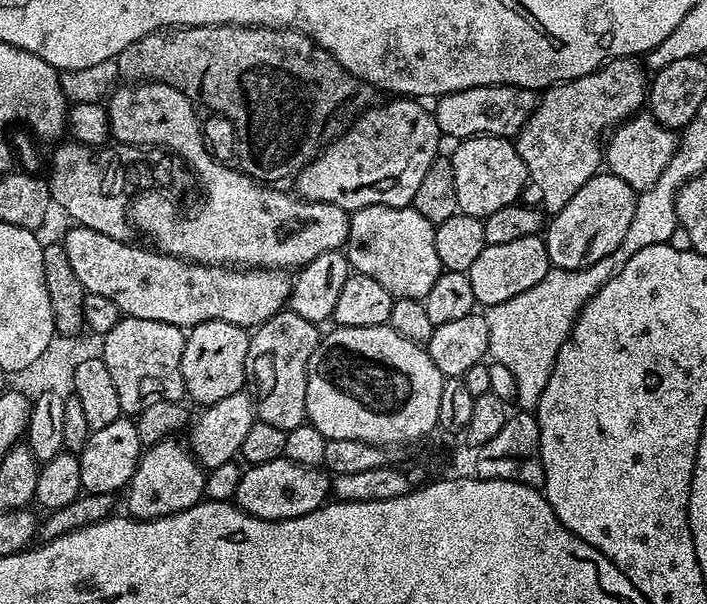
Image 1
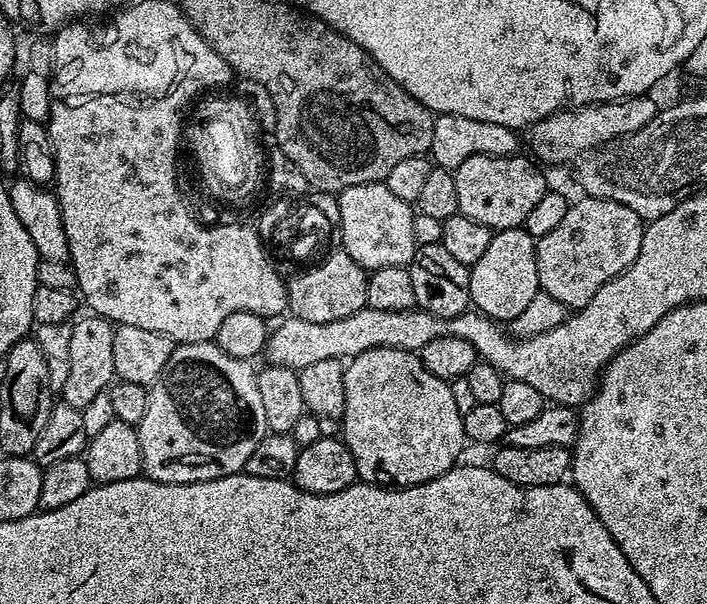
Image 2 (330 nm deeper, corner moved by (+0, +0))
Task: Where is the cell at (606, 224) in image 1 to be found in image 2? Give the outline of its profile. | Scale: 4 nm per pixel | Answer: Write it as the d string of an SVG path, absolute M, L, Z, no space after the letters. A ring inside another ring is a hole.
M585 195L584 200L569 203L566 218L550 230L550 234L536 240L536 261L538 262L538 278L543 292L550 294L558 302L564 304L565 309L575 310L584 308L606 282L610 282L618 274L622 274L638 258L638 250L642 250L642 238L646 227L645 221L630 206L622 206L622 202L603 200L597 196Z

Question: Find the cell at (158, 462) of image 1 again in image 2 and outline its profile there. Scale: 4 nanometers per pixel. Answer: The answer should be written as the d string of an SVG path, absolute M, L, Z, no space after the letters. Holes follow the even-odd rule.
M215 342L176 344L173 347L170 362L166 362L160 377L148 388L146 414L142 414L142 422L135 425L138 442L142 446L142 462L144 463L142 472L147 479L157 480L163 484L193 484L194 482L206 482L207 480L235 476L244 472L246 458L250 458L250 454L254 454L254 446L258 446L258 442L262 442L262 438L269 433L266 410L262 406L262 397L258 394L257 369L252 367L253 365L249 361L232 358L230 354L226 354L226 350L222 350Z

